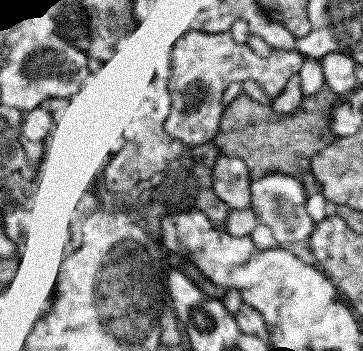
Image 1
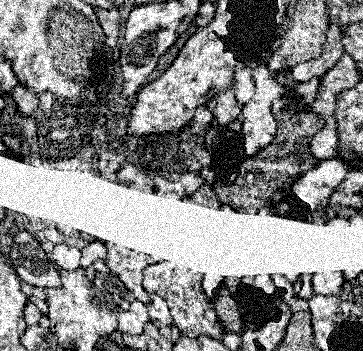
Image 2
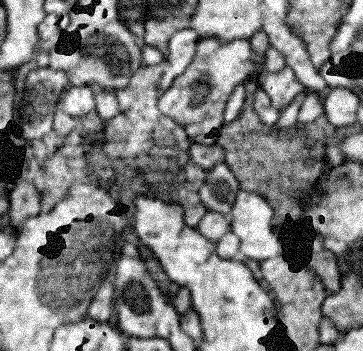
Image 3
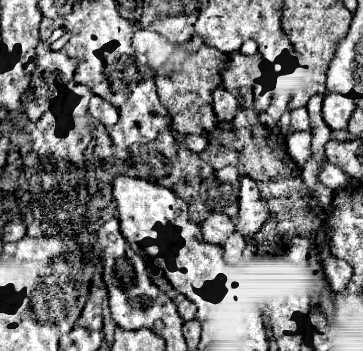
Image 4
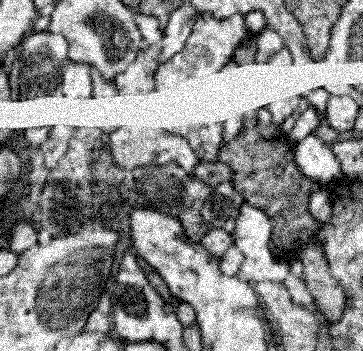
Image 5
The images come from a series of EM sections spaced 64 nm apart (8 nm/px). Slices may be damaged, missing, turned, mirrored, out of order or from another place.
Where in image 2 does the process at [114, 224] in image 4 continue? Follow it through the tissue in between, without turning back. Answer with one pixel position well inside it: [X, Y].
[154, 29]

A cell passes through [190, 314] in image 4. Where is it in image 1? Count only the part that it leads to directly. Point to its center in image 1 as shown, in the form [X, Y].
[233, 301]

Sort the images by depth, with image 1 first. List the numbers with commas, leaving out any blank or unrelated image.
1, 3, 5, 2, 4

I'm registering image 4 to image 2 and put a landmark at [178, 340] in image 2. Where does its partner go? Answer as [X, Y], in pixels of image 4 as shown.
[198, 38]

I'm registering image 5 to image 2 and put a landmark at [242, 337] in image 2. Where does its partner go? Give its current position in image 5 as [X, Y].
[259, 27]

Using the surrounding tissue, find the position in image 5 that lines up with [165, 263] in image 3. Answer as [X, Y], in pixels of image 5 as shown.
[166, 276]

